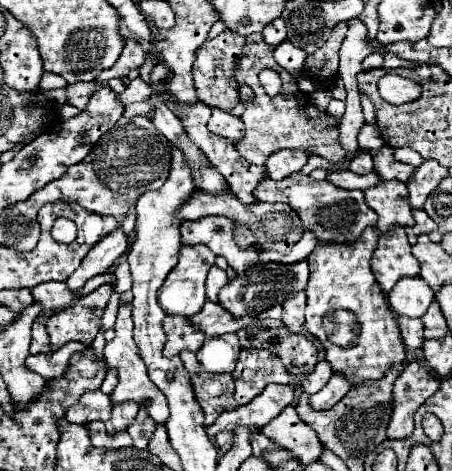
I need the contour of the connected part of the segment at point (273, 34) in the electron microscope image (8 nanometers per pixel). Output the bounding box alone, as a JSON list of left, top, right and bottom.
[261,17,287,47]

